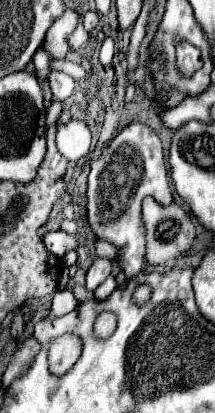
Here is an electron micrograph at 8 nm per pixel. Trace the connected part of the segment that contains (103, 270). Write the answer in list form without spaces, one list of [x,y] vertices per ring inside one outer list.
[[[108,258],[94,260],[94,264],[90,266],[90,270],[86,274],[86,288],[90,292],[94,292],[110,276],[110,268],[112,268],[112,262]]]

